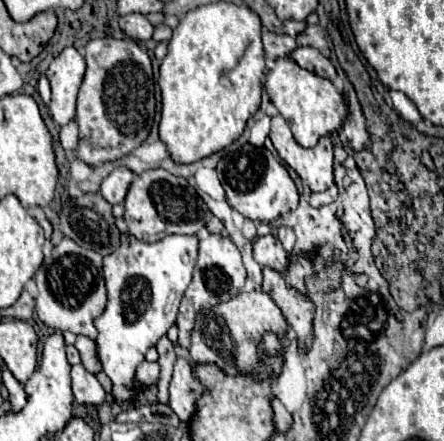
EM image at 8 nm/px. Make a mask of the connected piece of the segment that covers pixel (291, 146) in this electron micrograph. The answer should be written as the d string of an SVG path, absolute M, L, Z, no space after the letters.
M283 116L271 120L271 142L281 156L303 180L311 192L323 192L333 186L333 144L321 138L315 148L303 148L295 142L289 124Z

